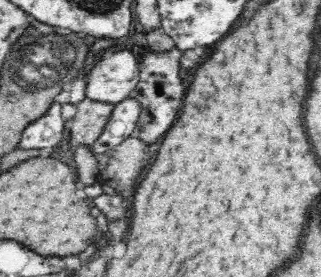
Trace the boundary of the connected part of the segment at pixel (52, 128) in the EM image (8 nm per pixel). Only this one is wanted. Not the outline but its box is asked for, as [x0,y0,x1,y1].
[18,99,64,149]

